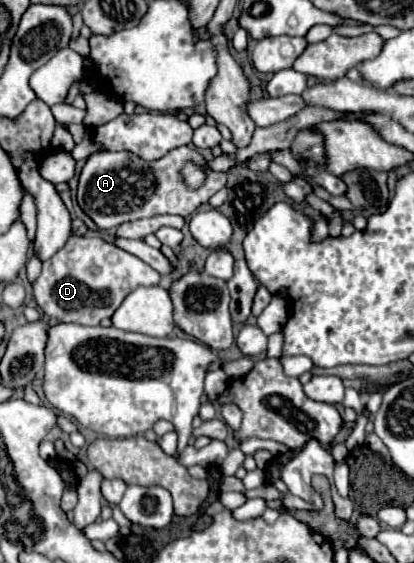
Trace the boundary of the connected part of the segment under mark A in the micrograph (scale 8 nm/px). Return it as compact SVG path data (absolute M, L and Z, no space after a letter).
M189 146L175 148L161 160L145 162L131 152L95 152L87 158L81 176L79 176L79 190L77 190L77 202L81 210L101 228L115 228L129 220L159 216L159 214L177 214L177 216L189 216L193 214L203 202L207 202L215 192L225 188L227 174L225 172L213 172L209 170L209 180L203 182L201 188L191 190L181 170L187 162L203 164L203 156L197 154Z

